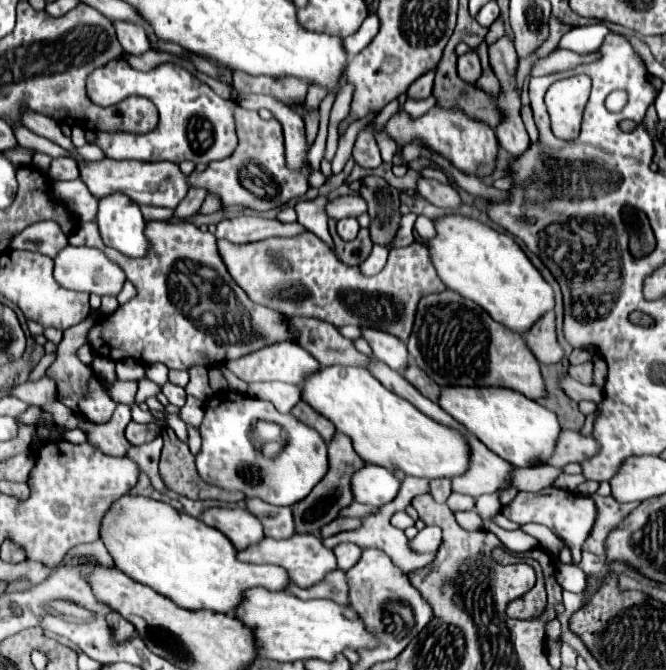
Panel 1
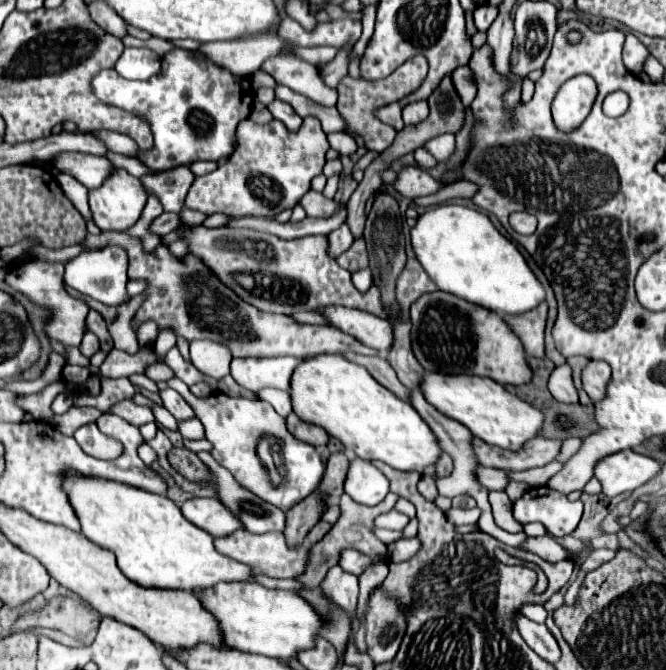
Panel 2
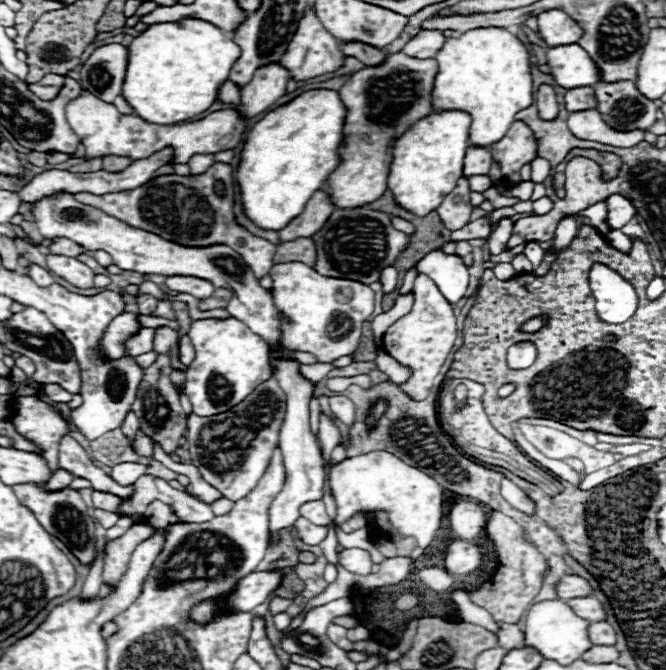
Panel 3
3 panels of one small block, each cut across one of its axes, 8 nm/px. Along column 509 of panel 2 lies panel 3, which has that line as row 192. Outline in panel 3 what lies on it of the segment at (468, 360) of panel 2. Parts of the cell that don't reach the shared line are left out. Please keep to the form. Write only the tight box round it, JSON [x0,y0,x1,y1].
[324,52,438,208]

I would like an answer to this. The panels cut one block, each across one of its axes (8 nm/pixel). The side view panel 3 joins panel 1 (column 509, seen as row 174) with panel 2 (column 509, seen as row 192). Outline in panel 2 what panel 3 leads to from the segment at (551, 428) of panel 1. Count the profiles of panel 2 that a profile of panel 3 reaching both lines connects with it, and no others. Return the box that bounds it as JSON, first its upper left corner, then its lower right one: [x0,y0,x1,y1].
[420,372,544,448]

